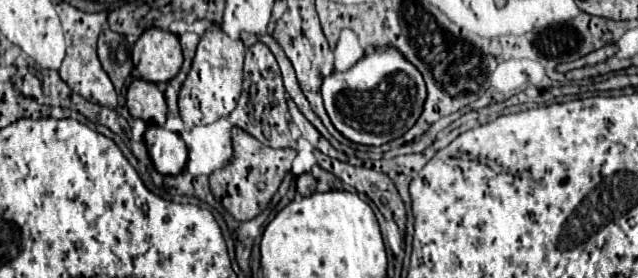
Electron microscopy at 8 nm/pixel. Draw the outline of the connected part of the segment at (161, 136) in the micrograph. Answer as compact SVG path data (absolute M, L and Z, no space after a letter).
M149 126L145 132L145 144L155 168L161 174L179 174L187 164L187 146L183 138L161 126Z

